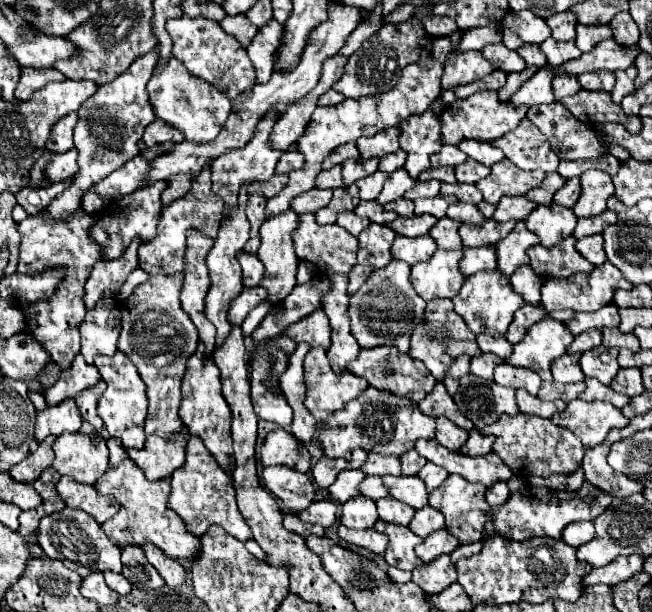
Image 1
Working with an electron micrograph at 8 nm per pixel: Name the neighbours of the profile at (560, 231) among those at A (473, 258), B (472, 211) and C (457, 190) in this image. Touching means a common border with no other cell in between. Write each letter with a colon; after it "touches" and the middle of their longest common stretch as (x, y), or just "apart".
A: apart
B: apart
C: apart

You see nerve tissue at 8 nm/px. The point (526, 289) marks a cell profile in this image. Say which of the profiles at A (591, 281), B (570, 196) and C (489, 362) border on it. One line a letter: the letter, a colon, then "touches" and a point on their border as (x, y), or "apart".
A: touches (540, 291)
B: apart
C: apart

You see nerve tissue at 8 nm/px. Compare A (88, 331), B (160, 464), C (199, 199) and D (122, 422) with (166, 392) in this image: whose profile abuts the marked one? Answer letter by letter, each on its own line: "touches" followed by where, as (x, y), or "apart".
A: touches (120, 326)
B: touches (163, 437)
C: touches (165, 274)
D: touches (143, 382)

